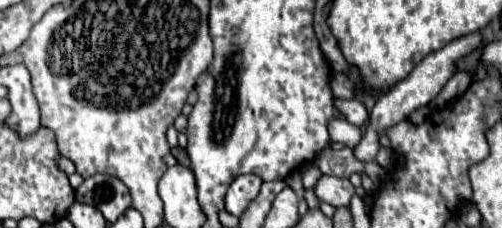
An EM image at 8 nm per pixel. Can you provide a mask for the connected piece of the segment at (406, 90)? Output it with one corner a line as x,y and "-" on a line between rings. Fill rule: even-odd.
474,32
474,34
468,34
464,38
458,38
454,42
450,42
448,46
444,46
442,50
438,52
432,52
428,54
404,80
400,80
398,84
394,84
388,92
384,92
376,106
372,108
370,112
370,122
366,126
366,132
362,136
362,140
358,142
358,146
354,146
354,156
360,160
360,162
372,162
380,150
380,134
384,134
388,128
392,128
394,124
402,122
404,118
408,118
416,108
420,106
426,106
434,100
434,96
442,90
442,86
448,82
448,78
454,74
454,62
462,56
466,56
468,52
472,52
474,48
478,48
482,42
480,34

